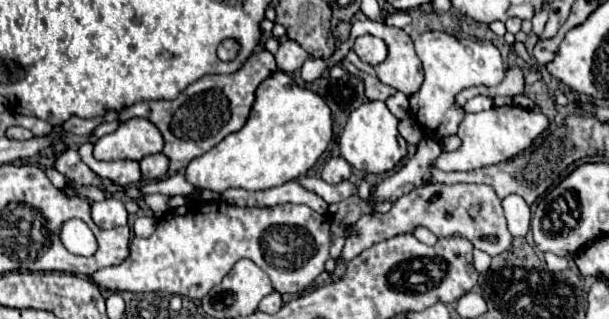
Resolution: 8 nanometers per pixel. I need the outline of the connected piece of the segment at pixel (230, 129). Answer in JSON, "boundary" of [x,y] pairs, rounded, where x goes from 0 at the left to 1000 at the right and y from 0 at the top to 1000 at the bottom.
{"boundary":[[[422,157],[406,182],[406,194],[389,226],[333,238],[323,257],[317,257],[314,270],[307,270],[287,313],[238,313],[238,320],[218,326],[215,339],[205,339],[205,351],[199,351],[199,382],[209,382],[218,364],[232,364],[232,370],[248,376],[264,408],[264,420],[271,433],[268,483],[278,495],[278,533],[291,539],[281,558],[238,577],[232,596],[238,608],[271,608],[271,614],[284,614],[284,608],[314,614],[314,608],[327,602],[327,589],[310,577],[300,558],[300,539],[294,539],[294,533],[304,533],[317,495],[343,476],[369,426],[376,426],[402,395],[412,332],[415,332],[415,313],[419,313],[422,270],[435,245],[442,245],[448,226],[455,226],[448,169],[442,169],[438,157]]]}

